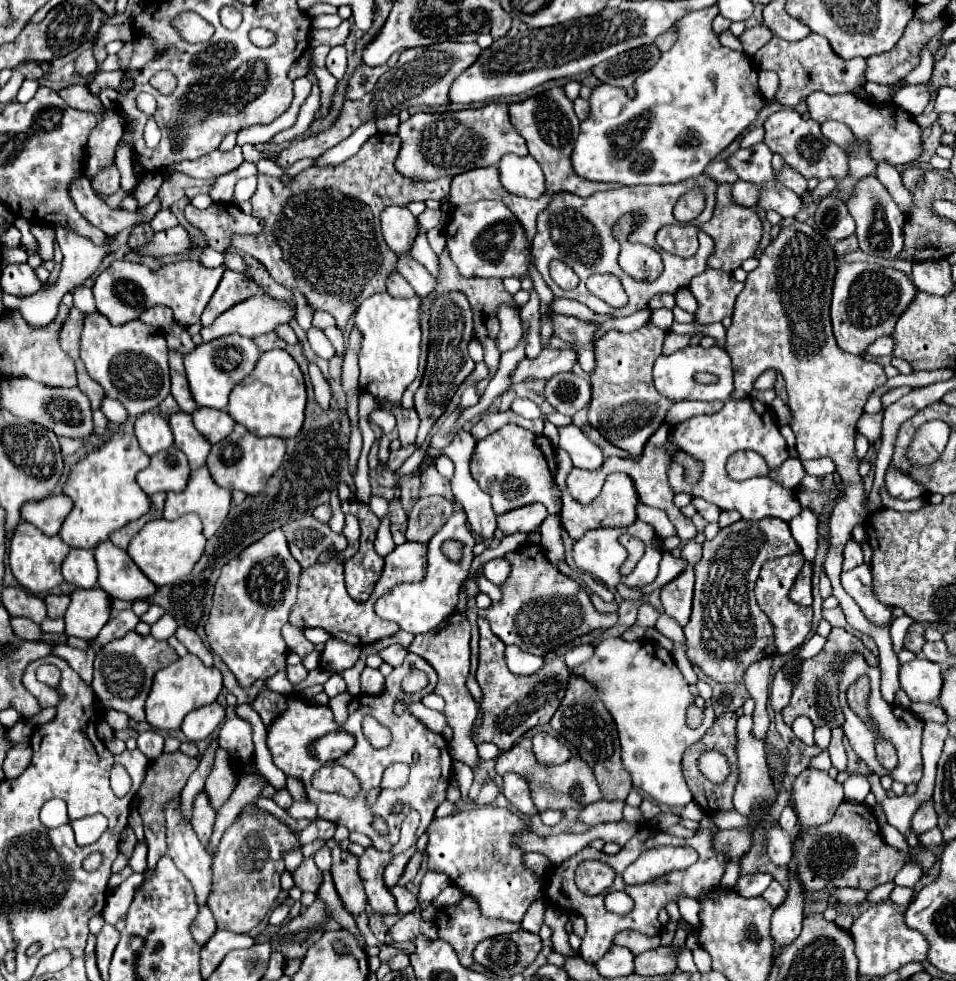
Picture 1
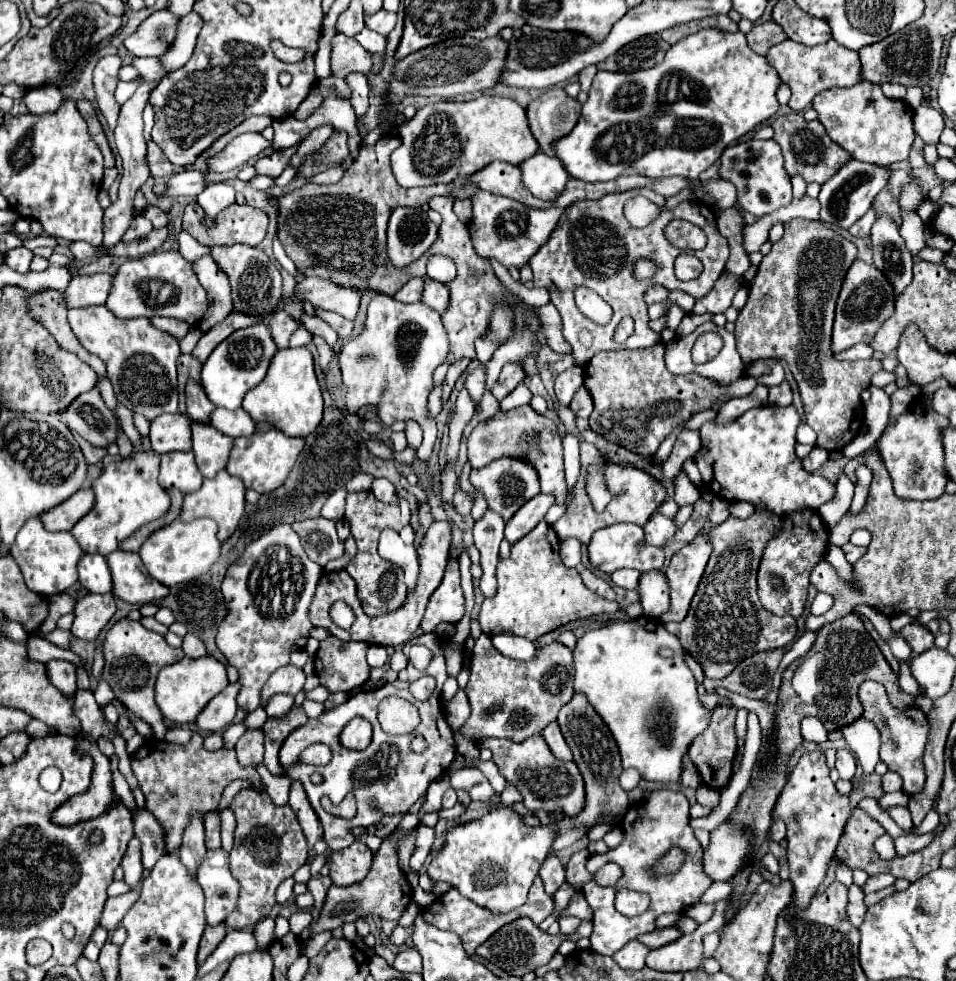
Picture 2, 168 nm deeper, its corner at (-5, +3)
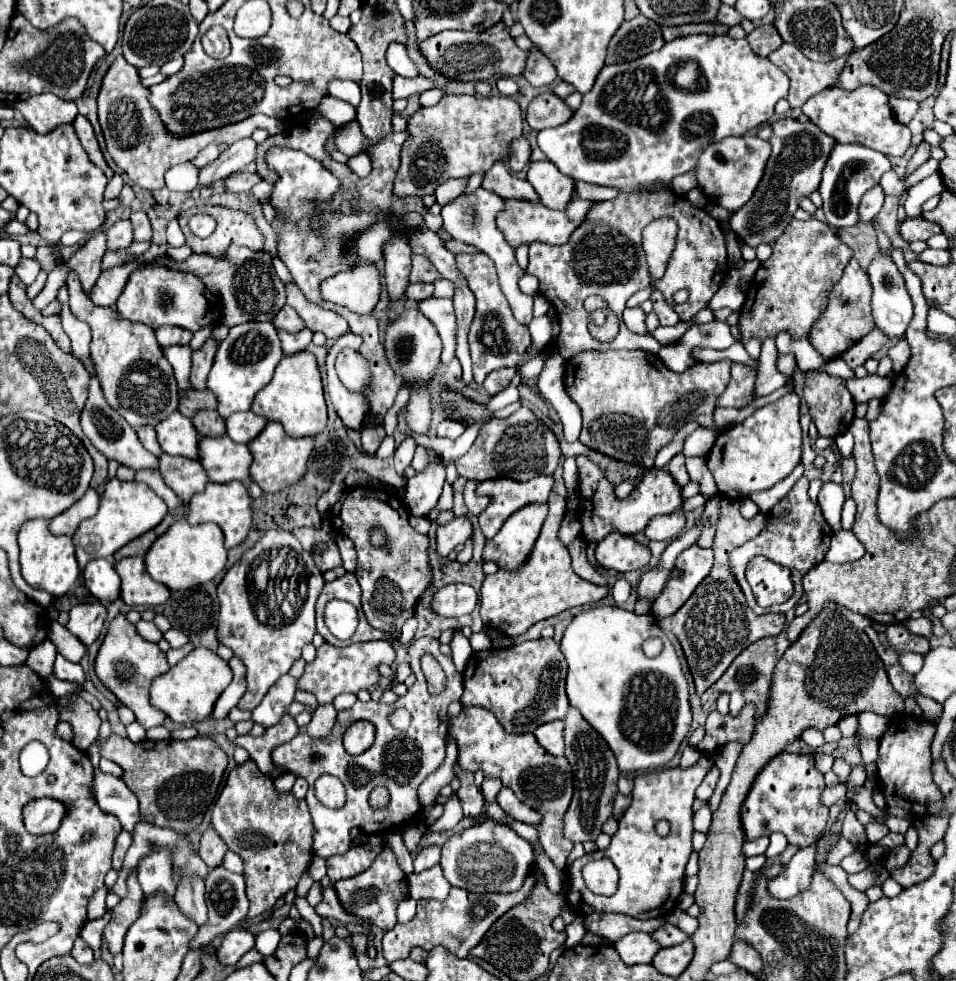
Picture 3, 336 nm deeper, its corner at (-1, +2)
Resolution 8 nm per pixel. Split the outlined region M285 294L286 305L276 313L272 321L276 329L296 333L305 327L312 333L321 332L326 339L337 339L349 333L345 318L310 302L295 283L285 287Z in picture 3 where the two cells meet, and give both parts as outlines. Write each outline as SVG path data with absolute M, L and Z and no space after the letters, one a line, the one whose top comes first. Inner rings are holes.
M290 283L285 287L285 294L286 305L296 310L304 322L305 328L311 330L312 333L321 332L326 339L337 339L343 334L349 333L349 326L345 318L310 302L295 283Z
M285 305L276 313L272 325L278 330L286 330L286 332L290 333L296 333L305 327L300 315L288 305Z

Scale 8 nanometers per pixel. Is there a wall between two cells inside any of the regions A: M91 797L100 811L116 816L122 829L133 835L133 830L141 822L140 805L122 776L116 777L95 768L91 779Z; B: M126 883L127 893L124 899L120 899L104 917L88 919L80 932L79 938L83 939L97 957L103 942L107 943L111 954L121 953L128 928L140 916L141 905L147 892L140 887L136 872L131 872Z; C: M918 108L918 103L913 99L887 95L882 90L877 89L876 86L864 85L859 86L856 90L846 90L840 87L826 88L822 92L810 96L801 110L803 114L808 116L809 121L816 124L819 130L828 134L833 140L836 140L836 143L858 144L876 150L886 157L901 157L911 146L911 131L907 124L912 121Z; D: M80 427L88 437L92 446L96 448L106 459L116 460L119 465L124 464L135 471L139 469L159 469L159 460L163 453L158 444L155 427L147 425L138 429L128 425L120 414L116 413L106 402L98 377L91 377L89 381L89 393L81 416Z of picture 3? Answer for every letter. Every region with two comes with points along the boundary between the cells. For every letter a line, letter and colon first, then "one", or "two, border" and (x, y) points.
A: one
B: two, border (109, 912), (109, 918), (103, 930), (103, 941)
C: two, border (889, 95), (888, 103), (892, 113), (899, 121), (906, 125)
D: two, border (136, 429), (137, 438), (141, 445), (157, 456)

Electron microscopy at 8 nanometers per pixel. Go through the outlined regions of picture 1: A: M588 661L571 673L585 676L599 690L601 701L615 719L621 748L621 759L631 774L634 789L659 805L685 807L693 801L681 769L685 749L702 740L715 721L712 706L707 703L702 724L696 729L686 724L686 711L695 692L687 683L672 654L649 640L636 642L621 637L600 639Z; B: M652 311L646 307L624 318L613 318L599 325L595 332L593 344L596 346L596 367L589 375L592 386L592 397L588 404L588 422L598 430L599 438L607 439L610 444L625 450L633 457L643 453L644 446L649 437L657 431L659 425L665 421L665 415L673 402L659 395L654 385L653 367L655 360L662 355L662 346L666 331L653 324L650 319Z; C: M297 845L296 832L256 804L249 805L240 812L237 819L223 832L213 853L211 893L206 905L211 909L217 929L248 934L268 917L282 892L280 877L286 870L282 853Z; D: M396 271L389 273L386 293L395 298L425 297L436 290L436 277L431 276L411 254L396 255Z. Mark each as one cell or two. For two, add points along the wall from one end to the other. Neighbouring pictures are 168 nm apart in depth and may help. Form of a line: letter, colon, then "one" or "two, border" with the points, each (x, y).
A: one
B: two, border (650, 319), (626, 333), (620, 329), (611, 328), (598, 340), (597, 345)
C: one
D: two, border (396, 271), (406, 280), (416, 295)

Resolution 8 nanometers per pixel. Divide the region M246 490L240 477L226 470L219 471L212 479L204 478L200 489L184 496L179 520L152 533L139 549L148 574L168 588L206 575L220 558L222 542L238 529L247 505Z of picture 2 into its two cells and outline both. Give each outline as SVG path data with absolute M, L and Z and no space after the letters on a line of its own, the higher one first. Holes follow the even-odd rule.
M226 470L219 471L212 479L204 478L200 489L195 493L184 496L179 520L191 522L200 518L213 519L218 525L217 537L221 542L224 542L238 529L240 518L242 518L245 505L247 505L246 490L247 488L240 477L230 475Z
M208 518L195 519L191 522L174 521L172 524L158 529L139 549L140 558L148 574L168 588L186 584L208 573L221 555L222 542L217 537L218 525Z

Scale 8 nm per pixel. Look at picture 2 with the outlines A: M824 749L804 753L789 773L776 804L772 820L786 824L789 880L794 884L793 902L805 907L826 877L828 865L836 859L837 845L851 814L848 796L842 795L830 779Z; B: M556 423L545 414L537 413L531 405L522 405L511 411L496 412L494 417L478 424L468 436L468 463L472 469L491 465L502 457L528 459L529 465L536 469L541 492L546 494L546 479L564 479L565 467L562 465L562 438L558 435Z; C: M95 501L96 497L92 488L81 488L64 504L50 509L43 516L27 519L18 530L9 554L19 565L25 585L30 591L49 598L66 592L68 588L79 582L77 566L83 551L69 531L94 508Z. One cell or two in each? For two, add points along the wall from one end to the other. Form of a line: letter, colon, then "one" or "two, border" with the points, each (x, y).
A: one
B: one
C: two, border (40, 516), (41, 523), (48, 530), (68, 532)

